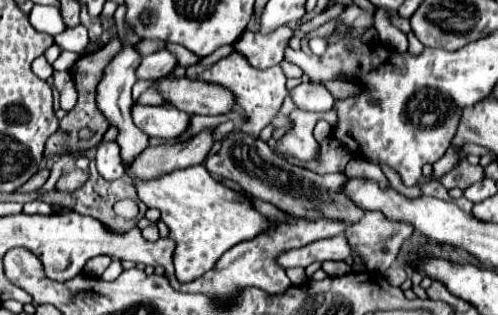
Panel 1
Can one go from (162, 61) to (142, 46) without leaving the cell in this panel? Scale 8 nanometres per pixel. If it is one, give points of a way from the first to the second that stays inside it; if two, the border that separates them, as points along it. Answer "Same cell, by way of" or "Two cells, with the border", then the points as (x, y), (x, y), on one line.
Two cells, with the border (140, 56), (150, 55), (151, 53), (160, 51), (161, 49), (165, 48)

